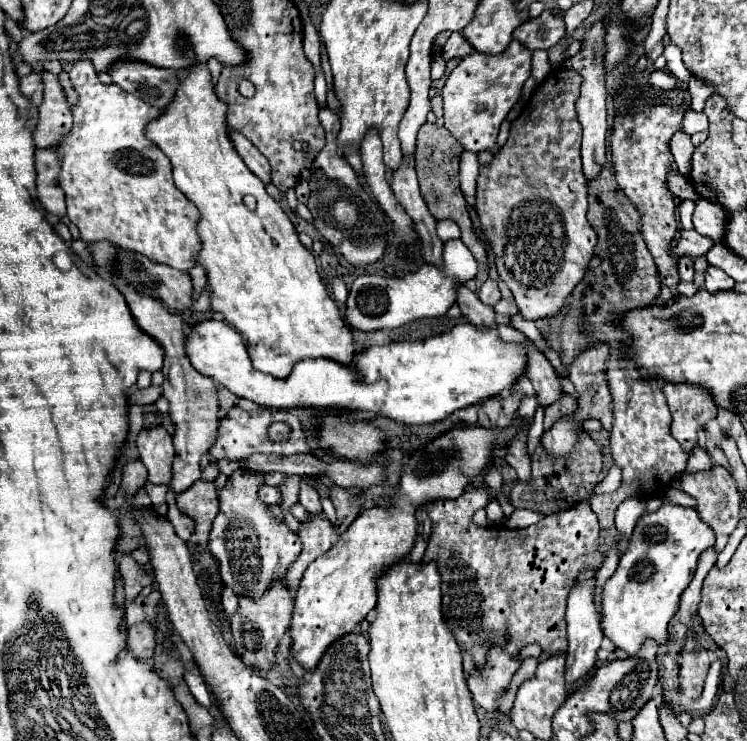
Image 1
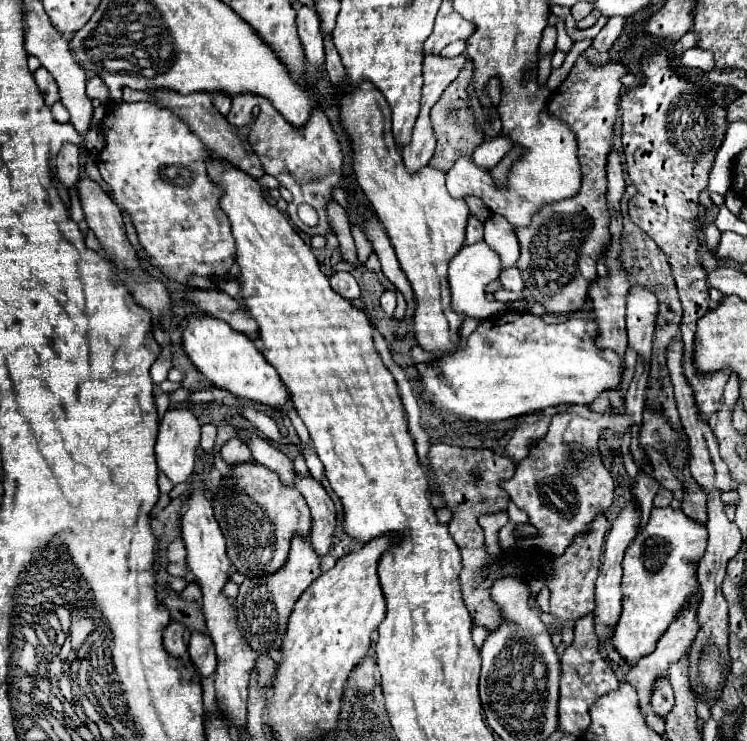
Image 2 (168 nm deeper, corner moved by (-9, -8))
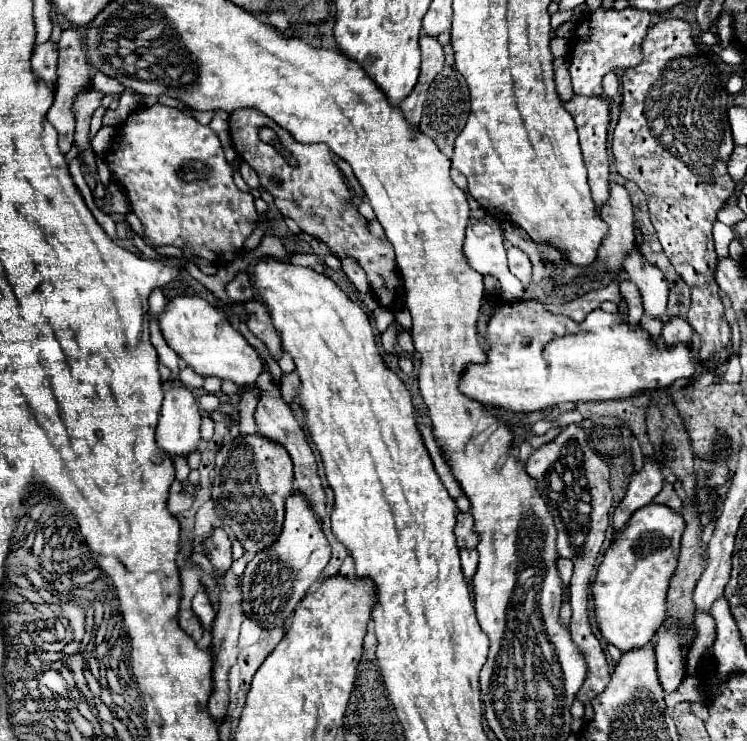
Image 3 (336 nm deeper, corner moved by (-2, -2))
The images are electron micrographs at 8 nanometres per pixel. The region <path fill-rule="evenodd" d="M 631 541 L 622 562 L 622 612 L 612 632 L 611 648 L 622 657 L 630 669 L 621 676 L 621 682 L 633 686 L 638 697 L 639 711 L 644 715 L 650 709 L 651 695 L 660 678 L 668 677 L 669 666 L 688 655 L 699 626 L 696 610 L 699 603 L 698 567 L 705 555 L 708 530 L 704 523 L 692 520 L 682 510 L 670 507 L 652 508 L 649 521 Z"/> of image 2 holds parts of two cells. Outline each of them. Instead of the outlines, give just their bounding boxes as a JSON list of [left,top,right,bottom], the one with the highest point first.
[[611,507,708,667],[621,594,699,715]]

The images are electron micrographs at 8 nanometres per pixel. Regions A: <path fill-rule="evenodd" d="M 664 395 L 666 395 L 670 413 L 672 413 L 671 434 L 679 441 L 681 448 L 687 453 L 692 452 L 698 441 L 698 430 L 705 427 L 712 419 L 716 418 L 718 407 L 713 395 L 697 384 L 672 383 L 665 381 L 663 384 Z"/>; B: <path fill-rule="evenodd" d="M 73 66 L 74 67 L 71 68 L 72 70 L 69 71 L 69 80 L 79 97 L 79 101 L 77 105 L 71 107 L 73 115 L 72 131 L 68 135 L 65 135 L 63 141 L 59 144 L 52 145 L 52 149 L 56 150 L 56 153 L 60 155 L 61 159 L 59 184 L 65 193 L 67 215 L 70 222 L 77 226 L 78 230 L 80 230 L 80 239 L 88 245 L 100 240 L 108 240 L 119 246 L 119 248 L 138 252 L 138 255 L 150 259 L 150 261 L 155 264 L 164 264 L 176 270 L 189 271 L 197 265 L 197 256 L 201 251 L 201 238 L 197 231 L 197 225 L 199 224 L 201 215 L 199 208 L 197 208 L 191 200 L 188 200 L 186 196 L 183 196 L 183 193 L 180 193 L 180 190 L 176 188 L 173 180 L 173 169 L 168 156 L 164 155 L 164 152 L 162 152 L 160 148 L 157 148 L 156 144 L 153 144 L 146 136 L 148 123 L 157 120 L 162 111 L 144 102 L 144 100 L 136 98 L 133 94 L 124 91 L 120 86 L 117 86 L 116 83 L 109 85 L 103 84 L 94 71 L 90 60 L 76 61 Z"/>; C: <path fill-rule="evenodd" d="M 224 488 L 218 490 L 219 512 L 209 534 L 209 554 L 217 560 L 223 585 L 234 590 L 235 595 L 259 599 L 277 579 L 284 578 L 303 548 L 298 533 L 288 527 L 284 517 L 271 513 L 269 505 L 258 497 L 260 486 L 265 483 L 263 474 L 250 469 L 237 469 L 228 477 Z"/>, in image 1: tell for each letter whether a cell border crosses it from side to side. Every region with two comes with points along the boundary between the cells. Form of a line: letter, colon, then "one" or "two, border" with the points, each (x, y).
A: one
B: one
C: one

